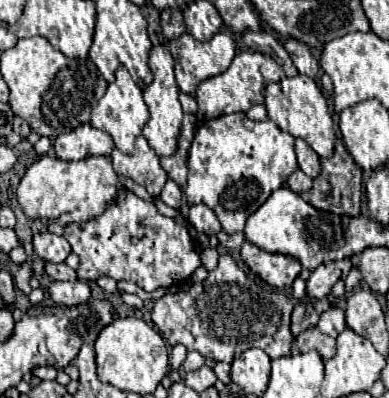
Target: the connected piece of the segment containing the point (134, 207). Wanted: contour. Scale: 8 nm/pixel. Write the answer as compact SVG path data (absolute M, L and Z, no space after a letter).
M126 187L118 189L100 217L66 225L64 237L72 245L72 253L80 257L80 267L76 271L80 281L96 281L108 275L116 281L134 281L144 291L152 293L158 287L170 287L190 279L202 265L188 227L160 215L154 203L136 197Z

